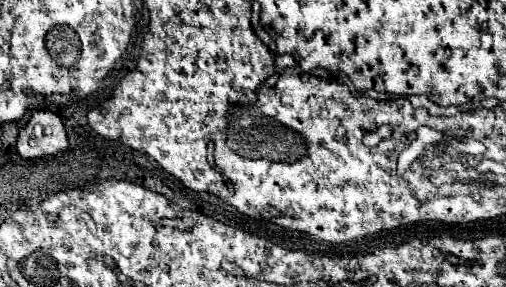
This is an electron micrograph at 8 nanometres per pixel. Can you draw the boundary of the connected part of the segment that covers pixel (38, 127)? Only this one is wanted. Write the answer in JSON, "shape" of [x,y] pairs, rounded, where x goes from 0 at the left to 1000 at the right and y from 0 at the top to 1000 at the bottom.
{"shape":[[[69,383],[49,446],[34,474],[34,537],[42,551],[85,551],[132,523],[132,460],[113,397]]]}

